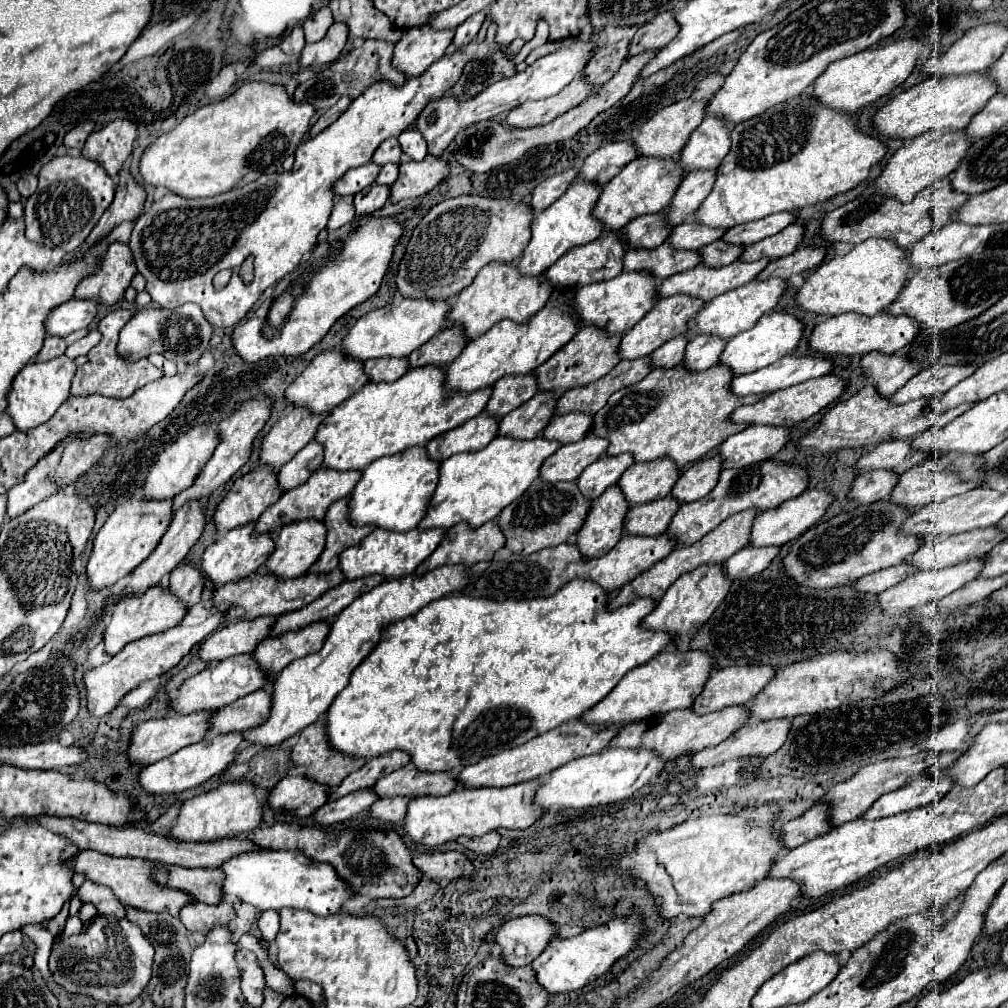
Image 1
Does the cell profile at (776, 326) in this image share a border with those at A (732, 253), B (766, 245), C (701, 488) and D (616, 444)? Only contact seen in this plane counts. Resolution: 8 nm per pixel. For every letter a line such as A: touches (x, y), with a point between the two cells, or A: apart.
A: apart
B: apart
C: apart
D: touches (728, 367)

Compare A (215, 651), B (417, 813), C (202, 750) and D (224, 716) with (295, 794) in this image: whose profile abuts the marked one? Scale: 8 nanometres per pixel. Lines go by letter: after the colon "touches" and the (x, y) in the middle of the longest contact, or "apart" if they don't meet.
A: apart
B: apart
C: apart
D: apart

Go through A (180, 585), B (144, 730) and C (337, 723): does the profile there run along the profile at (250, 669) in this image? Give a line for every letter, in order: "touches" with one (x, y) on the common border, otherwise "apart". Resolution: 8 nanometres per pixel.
A: apart
B: touches (192, 711)
C: apart

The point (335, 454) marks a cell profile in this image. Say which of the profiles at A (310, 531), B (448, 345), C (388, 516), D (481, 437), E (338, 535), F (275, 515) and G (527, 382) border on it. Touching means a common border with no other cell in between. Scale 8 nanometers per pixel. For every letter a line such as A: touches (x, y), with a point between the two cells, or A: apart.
A: apart
B: touches (429, 364)
C: touches (392, 454)
D: touches (456, 426)
E: apart
F: touches (341, 469)
G: touches (489, 399)

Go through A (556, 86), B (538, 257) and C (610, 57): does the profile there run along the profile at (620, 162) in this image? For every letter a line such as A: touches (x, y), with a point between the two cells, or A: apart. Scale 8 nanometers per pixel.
A: apart
B: touches (591, 180)
C: apart

